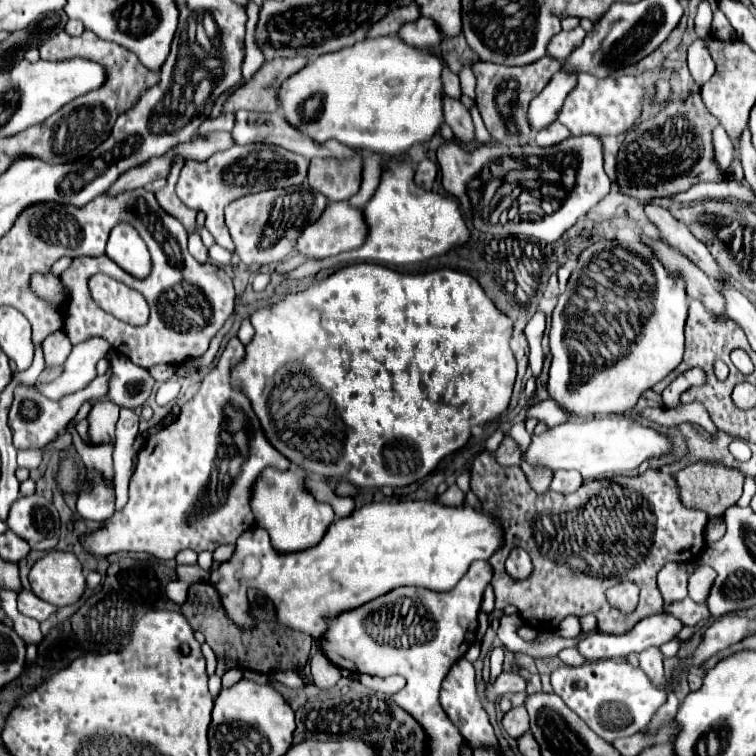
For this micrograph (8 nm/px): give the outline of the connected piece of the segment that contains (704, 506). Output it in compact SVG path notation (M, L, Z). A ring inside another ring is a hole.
M695 463L685 467L677 473L677 483L681 489L681 501L687 507L695 507L705 511L709 517L725 513L727 507L735 505L737 499L743 493L745 473L739 469L729 469L725 465L707 465L707 463Z

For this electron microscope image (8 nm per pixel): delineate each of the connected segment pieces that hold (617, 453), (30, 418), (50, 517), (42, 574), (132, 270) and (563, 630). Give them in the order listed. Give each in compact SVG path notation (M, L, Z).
M601 417L601 419L571 419L551 427L543 435L533 435L531 447L523 453L523 461L531 465L545 465L553 471L575 469L583 479L605 479L613 475L633 475L643 461L663 459L673 449L667 435L653 427L635 423L629 417Z
M110 364L109 370L104 375L97 375L96 378L85 388L71 393L59 401L51 401L45 395L41 395L35 387L31 385L17 385L15 387L15 397L13 397L13 405L9 409L9 427L13 433L13 443L17 449L37 449L37 447L45 447L47 443L51 443L57 435L57 431L65 429L65 425L75 417L75 413L79 411L81 403L87 400L102 400L106 398L108 391L108 382L112 374Z
M39 495L19 497L9 511L7 525L27 543L39 543L43 539L55 537L61 527L55 505Z
M51 549L35 561L29 571L29 583L39 599L55 607L73 605L87 587L81 561L73 553L59 549Z
M121 223L111 231L107 241L107 257L135 279L147 279L147 275L151 275L149 249L139 233L127 223Z
M569 615L559 625L559 635L563 635L563 637L575 637L579 633L581 633L581 623L579 623L579 617L577 615Z

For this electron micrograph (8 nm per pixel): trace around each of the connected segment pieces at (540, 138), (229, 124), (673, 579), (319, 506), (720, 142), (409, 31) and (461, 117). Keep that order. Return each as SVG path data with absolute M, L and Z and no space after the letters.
M555 121L537 133L535 143L539 147L553 147L555 143L561 143L563 139L569 139L569 137L571 137L571 133L567 131L567 127L563 127L559 121Z
M221 113L219 117L213 117L213 119L207 119L203 123L203 127L199 129L201 135L209 133L209 131L231 131L235 125L235 115L233 113Z
M667 563L659 575L657 575L657 583L659 583L659 591L665 599L665 603L675 603L675 601L683 601L687 597L687 569L683 563Z
M303 469L295 471L263 471L263 475L255 483L253 495L253 515L257 517L255 525L265 529L271 537L271 545L277 553L291 553L291 551L305 551L315 547L323 535L327 533L329 525L335 521L335 513L329 503L315 501L303 487L303 479L307 473Z
M717 127L713 131L713 157L719 169L727 169L733 159L731 139L727 139L727 133L723 131L723 127Z
M419 17L417 21L411 21L411 23L405 23L399 31L399 37L403 41L407 41L407 45L413 45L413 47L431 47L431 45L439 45L441 43L441 29L439 25L429 19L429 17Z
M445 95L443 97L443 115L445 115L445 123L455 133L455 141L459 141L463 145L475 143L475 127L473 127L469 111L465 109L465 105L461 101L455 103L455 99Z

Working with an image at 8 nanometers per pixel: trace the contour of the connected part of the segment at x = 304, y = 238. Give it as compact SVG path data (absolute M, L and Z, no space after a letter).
M339 201L339 203L329 203L327 209L323 211L323 215L315 223L311 223L311 227L307 227L307 231L303 231L303 235L299 237L297 249L311 259L323 259L323 257L339 255L343 251L361 247L365 243L367 235L369 235L369 225L365 221L363 209L351 207L347 201Z

